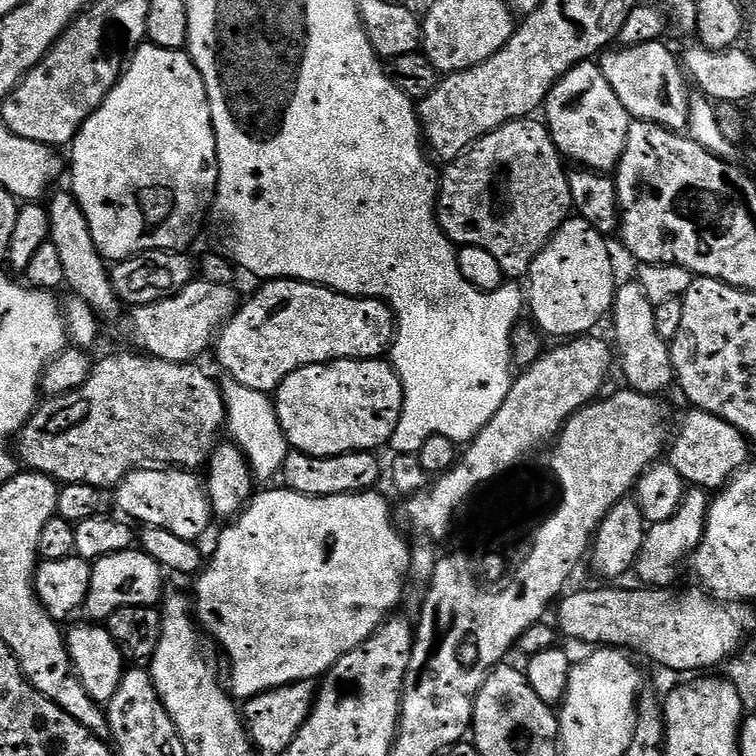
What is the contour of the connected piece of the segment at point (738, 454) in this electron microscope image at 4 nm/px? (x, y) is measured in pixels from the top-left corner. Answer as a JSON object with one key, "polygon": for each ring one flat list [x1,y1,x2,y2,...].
{"polygon":[[692,408,684,416,680,429,671,437,666,452,667,463,684,479,685,485,694,488,719,490,749,463,748,437,744,436,730,422,700,408]]}

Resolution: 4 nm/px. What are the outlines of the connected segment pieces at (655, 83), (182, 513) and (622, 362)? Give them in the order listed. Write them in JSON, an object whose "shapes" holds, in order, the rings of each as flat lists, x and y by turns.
{"shapes":[[[655,40,629,48,616,46,605,51,598,63,602,74,606,74,606,82,610,82,610,90,618,94,618,102,626,106,633,120,660,124,677,134,687,129,690,118,690,84,677,53,675,56,664,42]],[[175,466,135,468,116,485,116,504,121,508,119,511,137,525,170,530,170,534,178,538,199,541,199,536,206,535,214,521,214,513,205,481,196,476,199,475,195,471]],[[637,282,621,283,612,299,610,321,616,327,618,349,618,368,624,371,628,379,627,387,634,392,645,392,648,396,660,394,663,388,673,387,672,349,669,341,658,338,652,321,654,305,647,300,644,288]]]}

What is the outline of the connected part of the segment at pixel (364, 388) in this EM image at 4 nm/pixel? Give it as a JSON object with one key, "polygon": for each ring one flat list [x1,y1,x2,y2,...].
{"polygon":[[387,359,335,360,294,370,276,388,278,422,289,445,311,456,376,452,392,439,404,411,404,387]]}

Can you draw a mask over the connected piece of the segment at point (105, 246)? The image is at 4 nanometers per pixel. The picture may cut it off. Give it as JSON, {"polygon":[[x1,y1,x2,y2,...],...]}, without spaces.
{"polygon":[[150,43,135,49,131,53,130,63,125,67,121,77,110,94,100,104,100,109,91,116,85,124,81,124,80,133,70,145,72,151,72,164,70,160,70,176,72,172,72,185,70,191,76,201,82,206,82,214,86,214,86,222,90,222,90,234,94,234,94,246,98,246,100,253,109,262,129,260,139,252,153,252,159,248,165,250,188,250,196,240,204,219,208,216,208,207,213,207,216,199,216,183,220,167,216,153,216,135,210,114,210,102,206,94,206,86,200,71,194,66,192,57,187,51,166,50]]}

